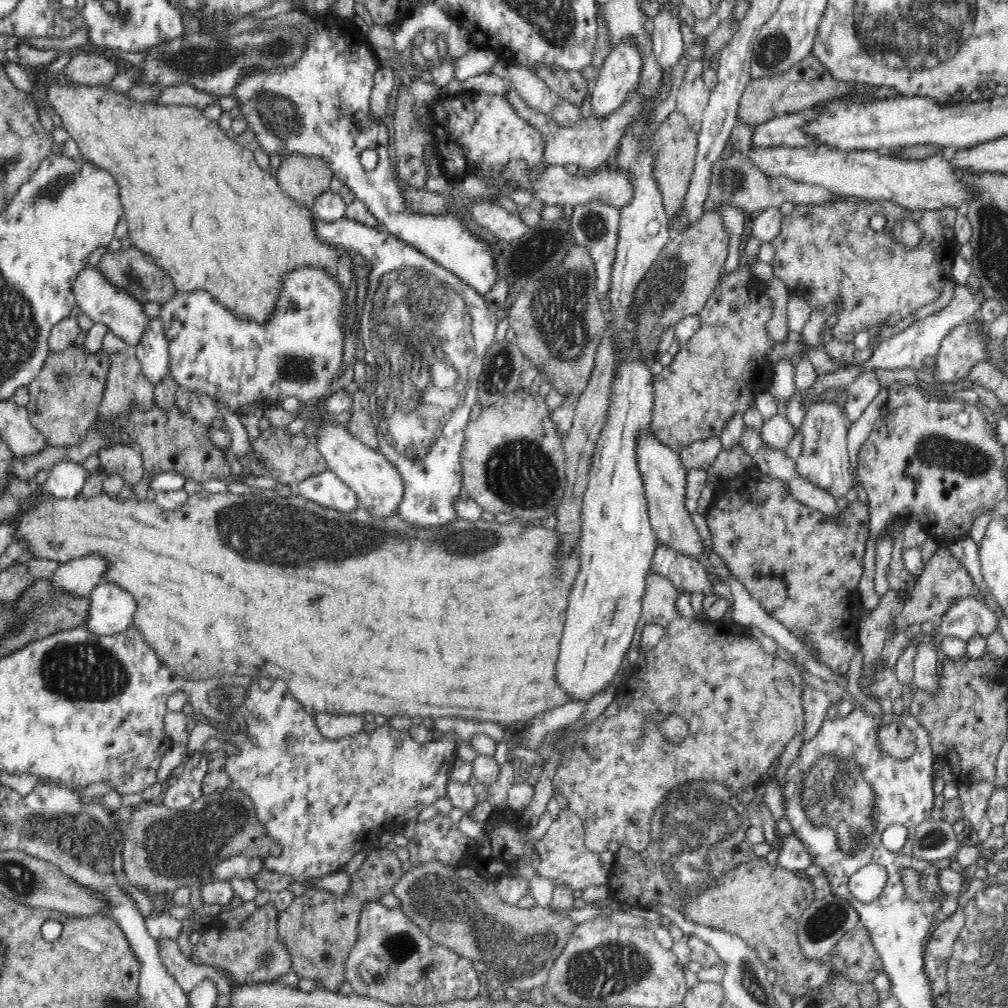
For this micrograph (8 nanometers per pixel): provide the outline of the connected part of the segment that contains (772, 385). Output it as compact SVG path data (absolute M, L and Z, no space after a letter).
M783 358L773 365L769 380L768 391L779 404L779 413L784 416L786 414L786 402L799 392L794 384L795 369L796 365L794 365L793 360Z

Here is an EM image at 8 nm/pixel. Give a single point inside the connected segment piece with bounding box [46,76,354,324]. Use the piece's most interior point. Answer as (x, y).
(194, 199)

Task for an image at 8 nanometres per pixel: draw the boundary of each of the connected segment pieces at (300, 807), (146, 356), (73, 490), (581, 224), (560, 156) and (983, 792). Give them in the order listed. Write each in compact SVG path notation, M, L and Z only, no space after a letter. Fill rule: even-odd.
M254 677L252 683L246 688L240 702L244 704L244 708L252 716L256 716L260 720L264 720L264 716L260 716L262 712L272 712L274 714L274 722L278 722L278 728L280 728L280 738L288 738L286 744L266 746L266 748L260 748L260 746L256 748L254 744L248 746L246 743L241 747L240 752L226 757L225 769L229 774L230 780L235 785L235 789L242 790L250 798L252 811L255 811L257 820L261 823L261 826L265 828L273 840L278 841L281 845L280 855L266 856L263 860L264 866L270 871L288 875L292 881L306 882L306 880L324 877L329 873L341 870L358 852L364 851L364 848L371 848L370 842L375 841L376 838L379 838L387 831L395 832L400 830L406 823L416 823L418 814L424 808L432 805L435 799L447 796L446 783L450 779L449 771L456 759L456 753L454 753L456 749L455 745L460 742L460 739L452 732L444 733L444 736L439 740L420 744L420 742L414 741L414 738L412 738L408 731L400 731L394 727L390 728L389 725L387 728L372 728L368 734L360 732L360 734L355 734L354 738L348 736L337 740L328 739L316 727L315 718L312 717L311 712L307 712L304 709L305 706L292 696L292 693L288 690L288 686L286 686L286 682L278 679L274 680L273 678Z
M149 317L140 344L133 350L141 365L142 373L152 385L160 383L169 369L169 345L160 317Z
M65 461L55 465L48 472L48 480L44 484L37 485L37 496L48 496L48 494L51 494L54 498L72 499L81 494L82 488L84 488L88 480L89 472L80 463Z
M592 199L586 204L576 205L569 209L571 213L571 231L575 238L575 244L583 246L591 256L593 267L596 271L597 293L606 297L610 290L612 267L616 256L617 240L619 235L620 211L602 199Z
M671 69L662 72L662 82L660 82L660 86L658 86L656 91L658 96L650 98L652 102L649 102L649 100L645 102L645 100L639 96L639 91L632 91L620 105L620 108L612 112L608 118L594 118L592 116L580 118L570 126L570 128L557 126L551 115L538 113L538 111L531 109L530 106L524 102L524 99L520 97L518 91L512 89L512 87L508 88L501 96L504 96L504 98L510 101L510 105L516 109L516 113L520 115L520 118L529 121L542 134L544 141L546 141L546 146L543 150L543 161L545 165L560 165L566 167L569 164L576 164L576 166L579 166L581 172L589 172L598 170L609 164L609 158L613 152L616 152L620 138L624 136L624 129L627 127L627 124L631 123L638 115L643 113L646 103L650 103L648 110L653 110L669 95L671 88L670 72Z
M982 780L958 786L958 798L962 803L964 821L978 834L980 843L991 835L992 824L987 816L988 800L994 794L994 782Z

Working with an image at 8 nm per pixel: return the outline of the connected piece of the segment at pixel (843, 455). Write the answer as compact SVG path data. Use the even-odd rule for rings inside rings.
M819 402L808 408L803 418L801 428L803 430L802 451L797 460L797 472L807 480L808 484L826 489L828 494L837 498L849 497L852 490L850 479L848 451L846 450L847 432L850 422L845 408L833 402Z

